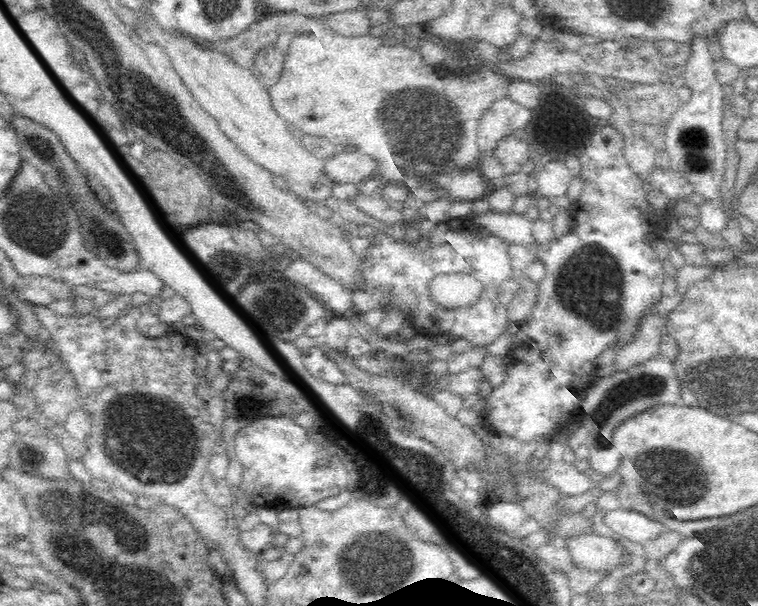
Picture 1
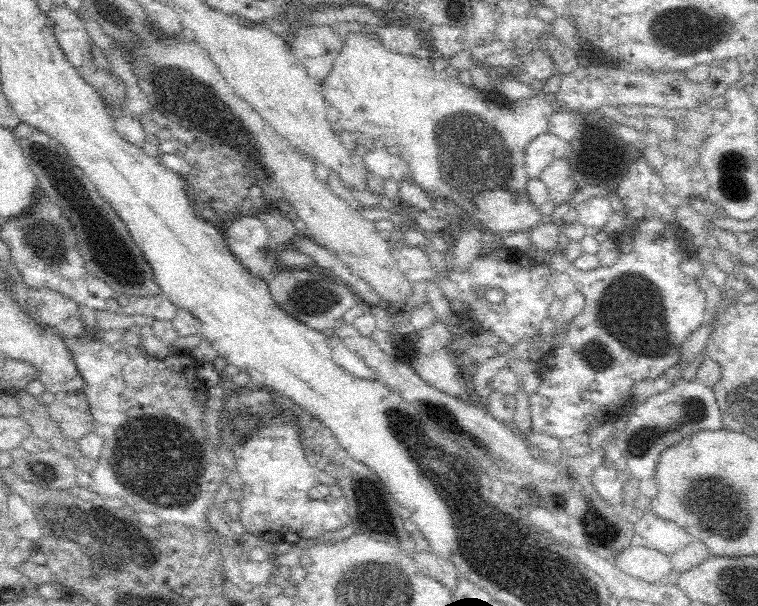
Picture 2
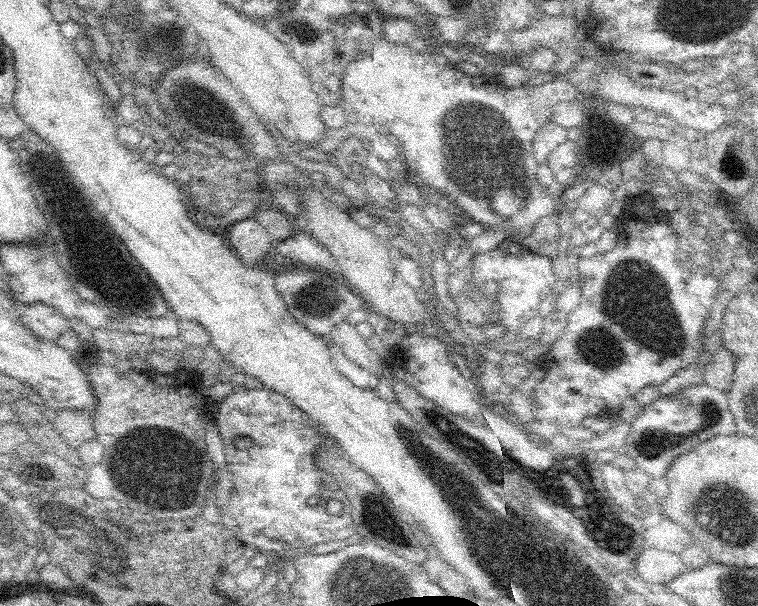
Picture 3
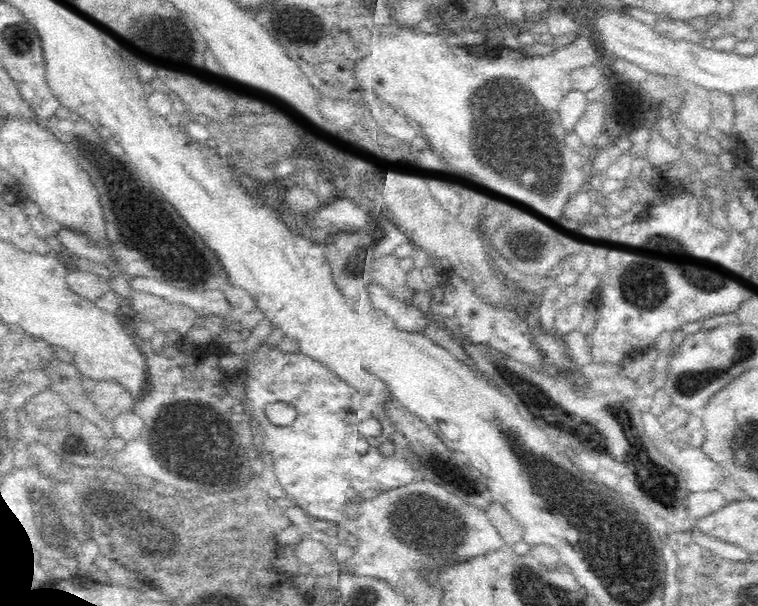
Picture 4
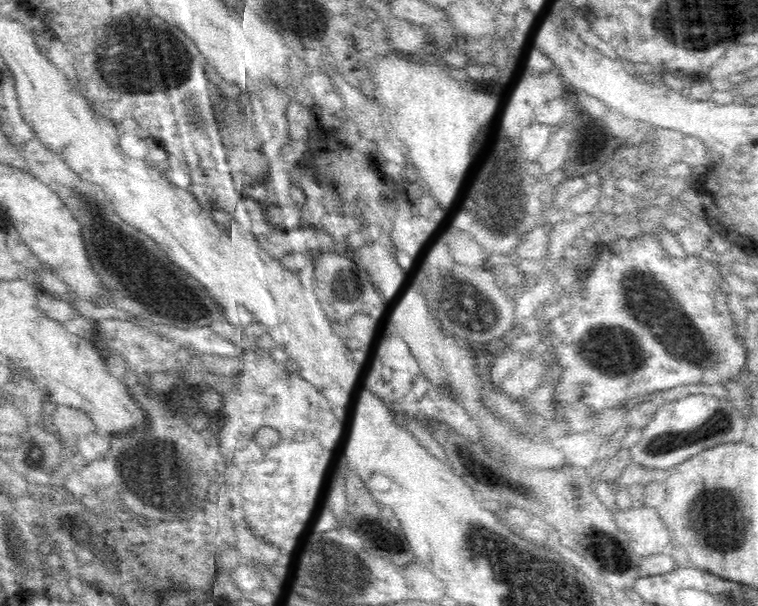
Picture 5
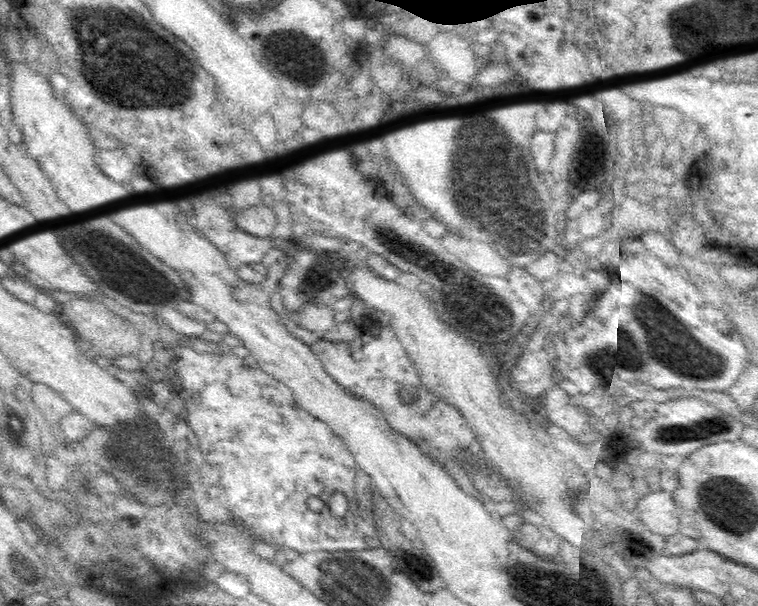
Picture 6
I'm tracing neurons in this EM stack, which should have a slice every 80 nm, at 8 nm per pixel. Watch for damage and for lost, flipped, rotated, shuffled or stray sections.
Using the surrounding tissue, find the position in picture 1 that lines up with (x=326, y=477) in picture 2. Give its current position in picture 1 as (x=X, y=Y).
(x=327, y=452)

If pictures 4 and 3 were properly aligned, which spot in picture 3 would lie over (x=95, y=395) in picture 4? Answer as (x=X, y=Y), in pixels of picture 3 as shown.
(x=55, y=426)

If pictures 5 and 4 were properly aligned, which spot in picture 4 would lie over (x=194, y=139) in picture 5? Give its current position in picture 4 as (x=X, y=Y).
(x=214, y=94)

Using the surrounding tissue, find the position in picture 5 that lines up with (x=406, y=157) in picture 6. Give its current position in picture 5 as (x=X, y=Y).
(x=428, y=160)

